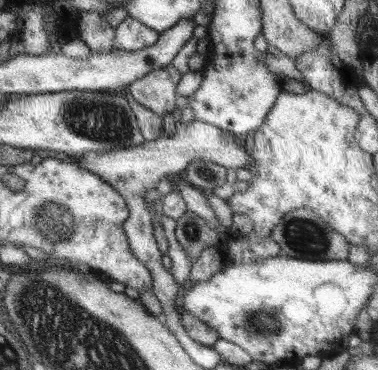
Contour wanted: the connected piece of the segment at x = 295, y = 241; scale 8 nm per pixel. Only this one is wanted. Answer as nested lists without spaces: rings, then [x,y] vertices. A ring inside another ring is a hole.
[[[310,209],[287,212],[275,224],[271,237],[282,247],[286,256],[302,260],[346,260],[349,258],[349,242],[344,235],[334,230],[322,217]]]

